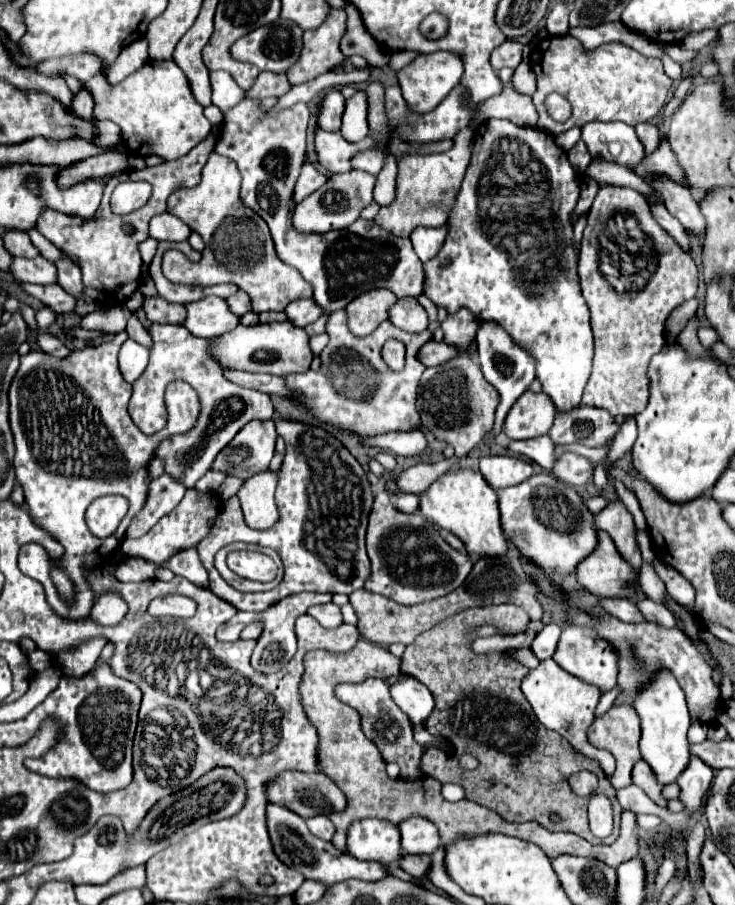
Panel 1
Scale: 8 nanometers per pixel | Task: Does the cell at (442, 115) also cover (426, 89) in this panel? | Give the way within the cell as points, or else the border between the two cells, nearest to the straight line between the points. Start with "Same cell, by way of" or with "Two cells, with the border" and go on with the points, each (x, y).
Two cells, with the border (398, 85), (401, 89), (401, 96), (405, 99), (408, 111), (418, 115), (431, 113), (450, 94), (450, 91), (459, 86)

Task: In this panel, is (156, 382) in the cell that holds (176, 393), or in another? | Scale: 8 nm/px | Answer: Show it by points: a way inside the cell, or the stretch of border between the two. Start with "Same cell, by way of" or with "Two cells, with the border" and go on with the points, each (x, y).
Two cells, with the border (188, 431), (194, 427), (197, 421), (199, 399), (194, 389), (188, 383), (180, 380), (172, 381), (167, 386), (165, 392), (167, 423), (161, 430)

